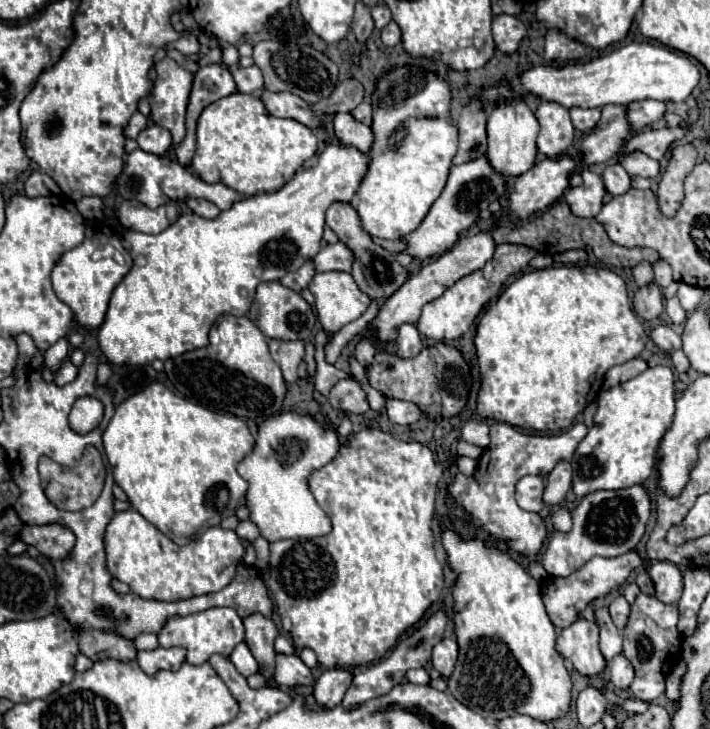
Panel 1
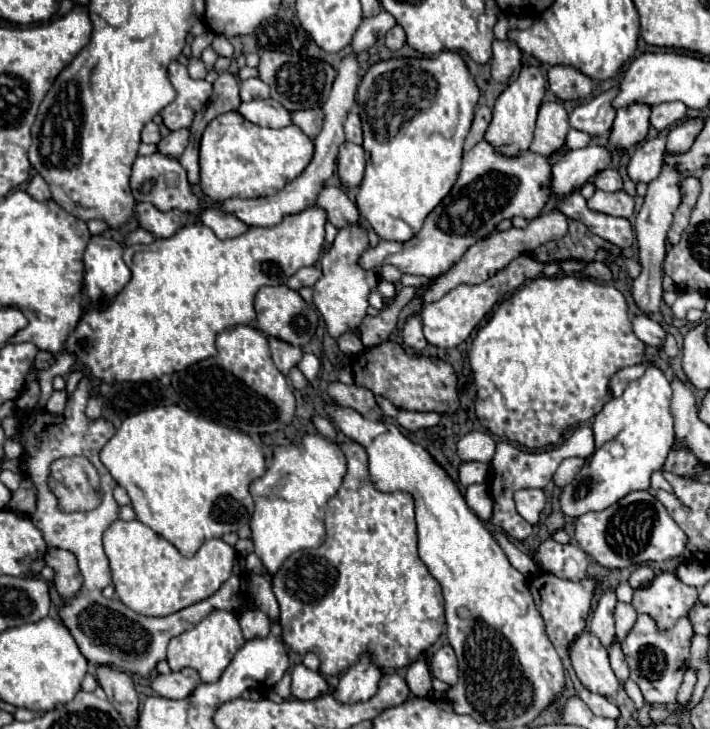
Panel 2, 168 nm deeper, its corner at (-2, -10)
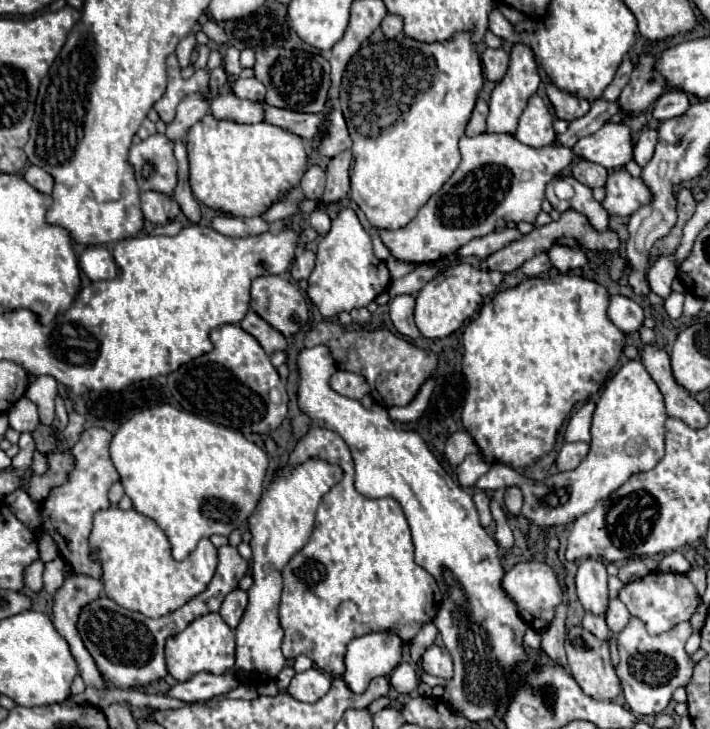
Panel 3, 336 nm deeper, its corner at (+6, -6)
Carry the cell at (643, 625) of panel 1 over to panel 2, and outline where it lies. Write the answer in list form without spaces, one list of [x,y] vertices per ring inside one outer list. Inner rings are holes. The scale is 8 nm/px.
[[[638,615],[632,631],[622,641],[622,649],[630,667],[630,679],[638,683],[644,701],[648,705],[674,705],[678,687],[682,685],[682,677],[690,667],[690,639],[692,639],[692,623],[690,619],[680,619],[672,629],[660,631],[656,623],[652,623],[650,615]]]

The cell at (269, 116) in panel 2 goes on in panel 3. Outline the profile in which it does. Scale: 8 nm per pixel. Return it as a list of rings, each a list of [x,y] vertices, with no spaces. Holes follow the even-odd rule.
[[[232,91],[222,93],[210,105],[216,119],[232,119],[236,123],[260,123],[264,121],[264,101],[252,103],[248,99],[236,99]]]

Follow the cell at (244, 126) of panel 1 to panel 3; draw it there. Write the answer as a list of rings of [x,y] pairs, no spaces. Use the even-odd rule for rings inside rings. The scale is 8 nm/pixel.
[[[208,111],[186,137],[190,159],[190,187],[198,201],[234,217],[264,213],[280,195],[298,185],[308,169],[304,139],[270,123],[242,125],[222,121]]]

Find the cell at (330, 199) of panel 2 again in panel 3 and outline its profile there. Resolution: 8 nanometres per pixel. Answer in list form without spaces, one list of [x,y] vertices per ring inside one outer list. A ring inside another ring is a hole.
[[[318,165],[308,167],[308,171],[304,173],[304,177],[300,181],[300,187],[302,187],[306,199],[314,199],[320,207],[322,207],[324,185],[326,185],[326,173]]]

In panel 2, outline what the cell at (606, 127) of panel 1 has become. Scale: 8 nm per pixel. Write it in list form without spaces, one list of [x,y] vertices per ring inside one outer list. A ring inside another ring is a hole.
[[[632,103],[620,107],[610,131],[610,145],[616,149],[628,149],[646,139],[650,129],[650,105]]]

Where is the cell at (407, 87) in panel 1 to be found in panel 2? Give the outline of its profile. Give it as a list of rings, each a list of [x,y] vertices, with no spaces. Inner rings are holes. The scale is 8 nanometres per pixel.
[[[442,51],[436,57],[420,57],[420,59],[418,57],[392,57],[392,59],[374,63],[366,71],[366,75],[362,77],[362,81],[358,85],[356,103],[358,103],[358,115],[360,115],[360,121],[362,121],[362,129],[364,129],[364,143],[362,143],[362,147],[368,153],[368,163],[366,163],[362,185],[358,187],[356,205],[358,205],[360,215],[368,219],[368,223],[372,225],[372,229],[378,233],[380,239],[386,239],[386,241],[408,241],[408,239],[412,239],[414,235],[418,235],[418,231],[420,231],[424,219],[428,217],[428,213],[450,193],[452,185],[458,179],[460,167],[462,167],[462,147],[464,147],[464,139],[466,139],[466,135],[470,131],[470,125],[472,125],[474,107],[478,103],[478,97],[480,97],[480,89],[476,85],[476,79],[470,73],[470,69],[468,69],[466,61],[462,59],[462,55],[456,53],[456,51]]]

